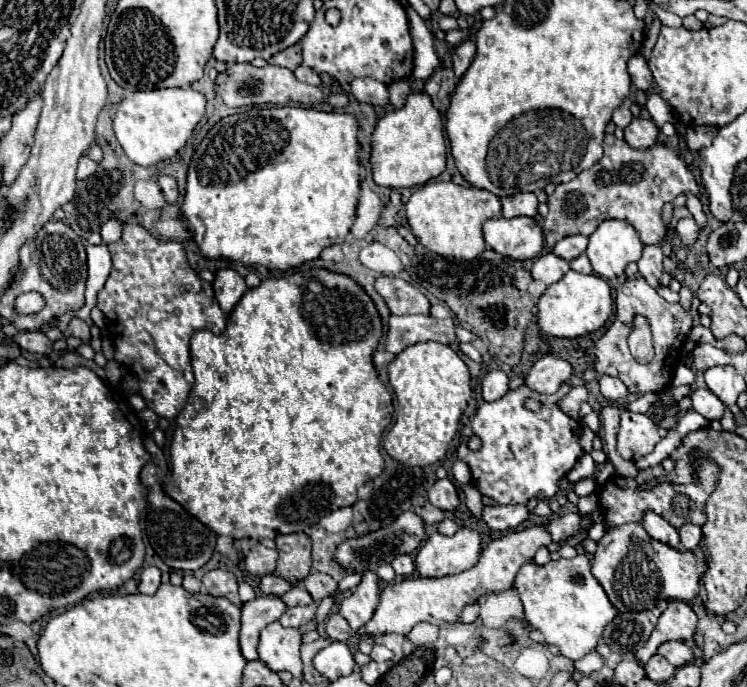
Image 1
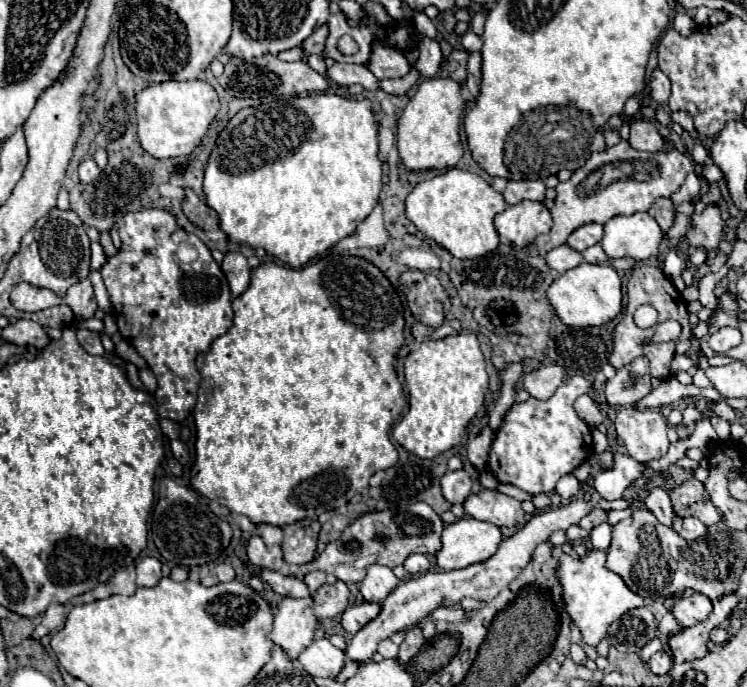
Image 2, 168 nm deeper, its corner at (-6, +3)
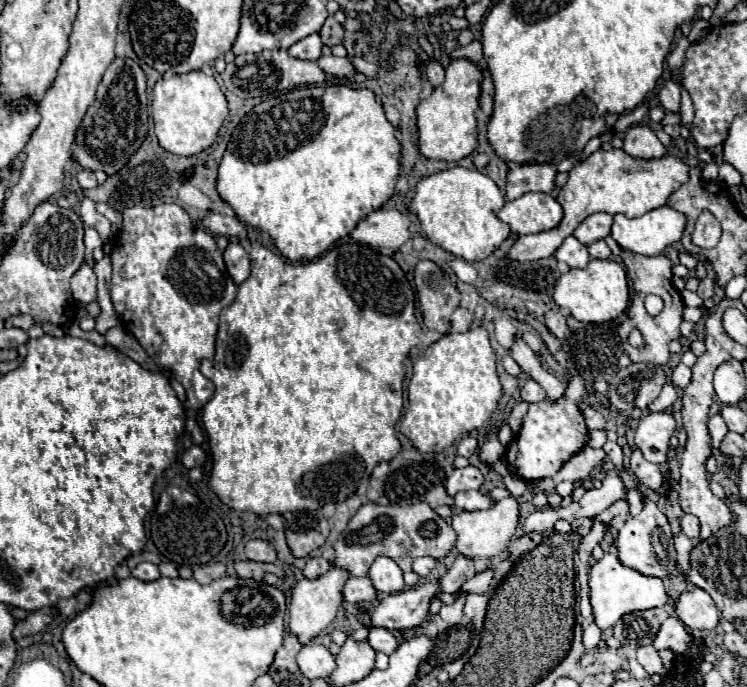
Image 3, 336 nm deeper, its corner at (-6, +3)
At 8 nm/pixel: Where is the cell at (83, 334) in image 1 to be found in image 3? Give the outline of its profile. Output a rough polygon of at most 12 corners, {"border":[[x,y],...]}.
{"border":[[86,263],[70,279],[80,305],[96,301],[96,275]]}

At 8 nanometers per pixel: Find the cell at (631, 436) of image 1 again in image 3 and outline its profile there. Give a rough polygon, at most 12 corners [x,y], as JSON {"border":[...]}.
{"border":[[670,413],[638,421],[634,447],[650,463],[666,461],[676,421]]}

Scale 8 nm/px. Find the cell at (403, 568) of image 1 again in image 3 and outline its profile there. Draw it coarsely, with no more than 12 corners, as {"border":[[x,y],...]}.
{"border":[[434,557],[414,559],[412,571],[426,577],[434,569]]}

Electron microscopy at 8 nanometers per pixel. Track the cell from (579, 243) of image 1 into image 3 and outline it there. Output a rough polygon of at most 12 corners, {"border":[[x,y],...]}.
{"border":[[594,213],[584,219],[574,237],[590,245],[606,239],[612,215]]}

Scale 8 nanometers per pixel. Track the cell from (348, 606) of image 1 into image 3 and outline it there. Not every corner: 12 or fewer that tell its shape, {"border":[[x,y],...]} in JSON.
{"border":[[388,557],[372,563],[368,577],[380,595],[404,589],[402,569]]}

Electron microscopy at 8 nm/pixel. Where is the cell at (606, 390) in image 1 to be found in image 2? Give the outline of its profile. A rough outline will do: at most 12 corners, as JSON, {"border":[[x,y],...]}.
{"border":[[646,359],[606,381],[606,401],[634,405],[652,391]]}

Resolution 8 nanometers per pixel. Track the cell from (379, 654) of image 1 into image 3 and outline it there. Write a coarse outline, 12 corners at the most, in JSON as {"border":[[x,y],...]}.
{"border":[[372,629],[368,643],[376,651],[392,655],[398,649],[394,633]]}

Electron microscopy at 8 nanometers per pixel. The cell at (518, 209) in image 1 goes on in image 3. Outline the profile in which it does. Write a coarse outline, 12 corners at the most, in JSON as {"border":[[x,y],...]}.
{"border":[[516,165],[508,171],[506,199],[528,191],[550,193],[556,169]]}

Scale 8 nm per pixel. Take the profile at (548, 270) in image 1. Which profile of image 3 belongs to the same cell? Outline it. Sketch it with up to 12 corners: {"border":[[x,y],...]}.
{"border":[[568,237],[554,253],[572,269],[590,261],[586,245]]}

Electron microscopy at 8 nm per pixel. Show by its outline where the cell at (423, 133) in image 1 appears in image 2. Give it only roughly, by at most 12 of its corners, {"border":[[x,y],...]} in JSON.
{"border":[[434,77],[398,121],[410,171],[462,159],[462,85]]}

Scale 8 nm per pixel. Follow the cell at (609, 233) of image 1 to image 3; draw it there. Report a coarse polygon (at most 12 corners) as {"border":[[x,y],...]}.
{"border":[[664,205],[636,219],[616,215],[622,249],[660,255],[680,241],[682,213]]}

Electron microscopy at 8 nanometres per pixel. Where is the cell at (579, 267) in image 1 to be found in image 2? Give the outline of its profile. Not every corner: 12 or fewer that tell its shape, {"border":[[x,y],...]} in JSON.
{"border":[[600,243],[588,247],[582,255],[588,263],[608,263]]}

